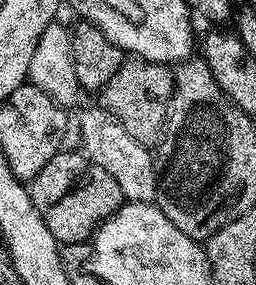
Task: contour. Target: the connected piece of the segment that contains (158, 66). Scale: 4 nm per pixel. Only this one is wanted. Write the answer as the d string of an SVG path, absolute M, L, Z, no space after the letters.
M129 62L102 92L102 107L111 112L142 146L152 149L164 135L168 123L168 106L174 103L174 71L163 63Z

